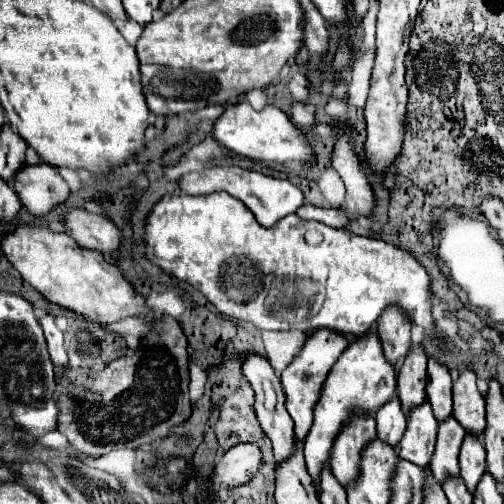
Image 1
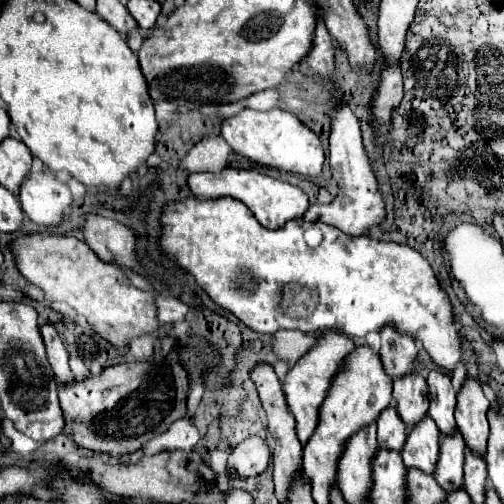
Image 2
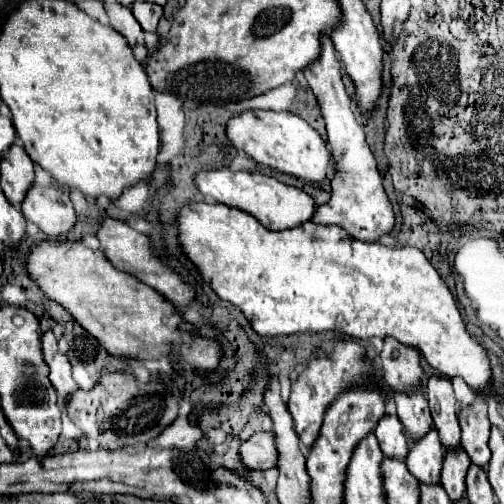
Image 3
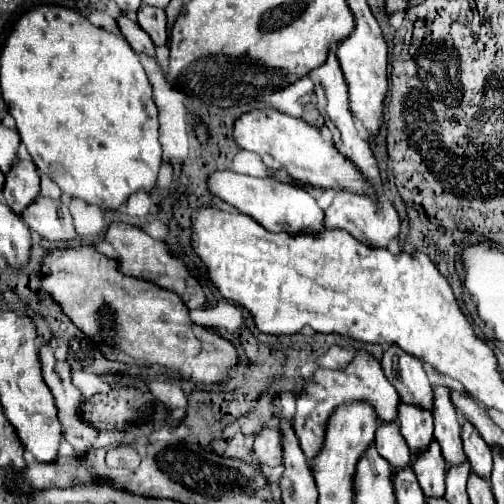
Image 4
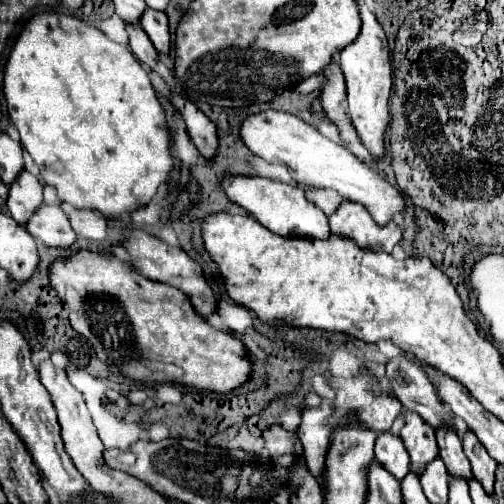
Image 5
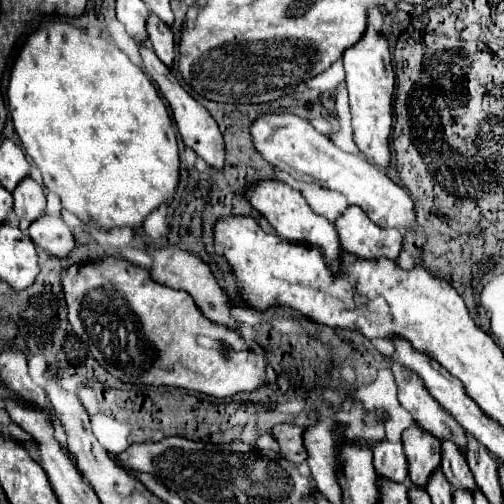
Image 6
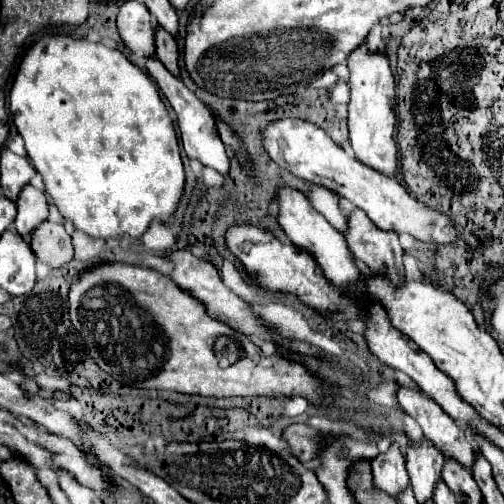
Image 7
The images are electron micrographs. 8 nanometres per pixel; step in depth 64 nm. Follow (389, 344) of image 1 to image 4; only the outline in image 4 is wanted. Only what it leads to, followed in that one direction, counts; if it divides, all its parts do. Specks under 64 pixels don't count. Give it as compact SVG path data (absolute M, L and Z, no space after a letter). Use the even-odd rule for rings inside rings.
M390 346L390 350L384 352L382 368L388 382L398 390L404 404L416 404L432 412L434 388L418 358L402 352L398 346Z

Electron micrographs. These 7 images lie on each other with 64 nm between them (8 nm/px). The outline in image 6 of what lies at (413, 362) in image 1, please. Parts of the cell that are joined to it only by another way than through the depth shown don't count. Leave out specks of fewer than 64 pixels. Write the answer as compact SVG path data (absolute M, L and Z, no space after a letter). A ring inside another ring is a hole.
M414 424L412 428L404 430L402 444L408 460L410 482L418 488L424 488L428 476L432 476L432 472L440 468L440 460L442 460L440 442L426 430L422 430L418 424Z

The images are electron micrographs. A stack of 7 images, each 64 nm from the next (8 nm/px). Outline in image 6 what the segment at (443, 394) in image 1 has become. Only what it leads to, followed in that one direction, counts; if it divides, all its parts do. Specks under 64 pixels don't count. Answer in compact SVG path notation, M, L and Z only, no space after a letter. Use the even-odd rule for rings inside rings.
M442 440L442 472L446 476L446 480L450 482L452 488L464 488L468 492L474 492L476 490L476 482L474 482L474 476L468 468L468 462L466 458L460 454L460 450L456 448L454 442L450 440Z

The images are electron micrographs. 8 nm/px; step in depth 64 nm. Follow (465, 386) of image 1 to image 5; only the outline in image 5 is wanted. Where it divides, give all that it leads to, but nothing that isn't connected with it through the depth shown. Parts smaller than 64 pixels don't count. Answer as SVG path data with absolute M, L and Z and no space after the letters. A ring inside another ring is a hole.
M466 432L462 436L462 444L464 444L464 454L468 456L470 464L472 464L472 474L474 478L484 486L484 490L494 496L494 480L496 480L496 468L498 462L492 460L486 452L486 448L480 444L480 440L476 438L474 432Z

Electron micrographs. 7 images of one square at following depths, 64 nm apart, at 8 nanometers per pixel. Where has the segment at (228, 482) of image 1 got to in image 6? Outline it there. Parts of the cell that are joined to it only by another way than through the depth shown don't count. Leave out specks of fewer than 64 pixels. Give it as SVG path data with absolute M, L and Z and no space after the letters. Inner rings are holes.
M296 424L274 426L274 438L280 444L280 454L294 464L302 464L308 458L302 434L304 434L304 428Z

